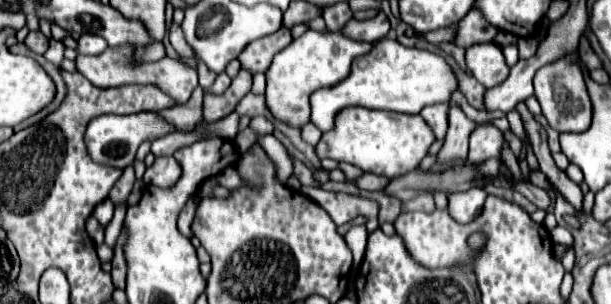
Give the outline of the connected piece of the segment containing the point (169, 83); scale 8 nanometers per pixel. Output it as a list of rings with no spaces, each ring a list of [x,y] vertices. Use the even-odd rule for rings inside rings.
[[[120,44],[118,48],[108,48],[106,52],[98,56],[78,56],[76,68],[98,88],[110,88],[110,86],[122,86],[122,84],[158,84],[166,94],[174,96],[180,104],[188,102],[192,90],[198,86],[196,70],[188,68],[180,60],[158,60],[158,62],[138,62],[134,58],[136,46],[134,44]]]

